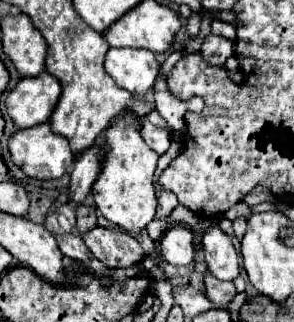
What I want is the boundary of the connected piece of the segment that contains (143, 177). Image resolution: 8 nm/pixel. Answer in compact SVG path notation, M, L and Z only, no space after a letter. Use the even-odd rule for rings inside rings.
M125 112L115 118L115 124L103 132L109 152L103 162L101 176L93 184L93 198L97 210L115 226L135 234L141 232L155 216L157 208L157 198L153 190L153 172L159 160L159 154L153 152L141 138L139 130L141 126L135 120L137 116L133 112Z

